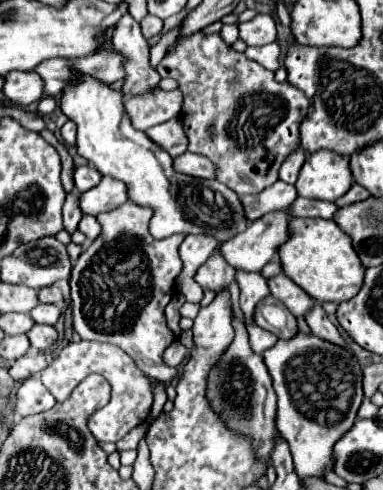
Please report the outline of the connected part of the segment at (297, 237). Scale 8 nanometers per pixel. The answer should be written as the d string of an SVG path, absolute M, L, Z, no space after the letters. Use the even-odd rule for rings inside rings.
M294 217L288 229L290 237L278 249L286 277L290 277L316 301L342 303L358 293L364 279L364 267L352 249L350 237L334 221Z

